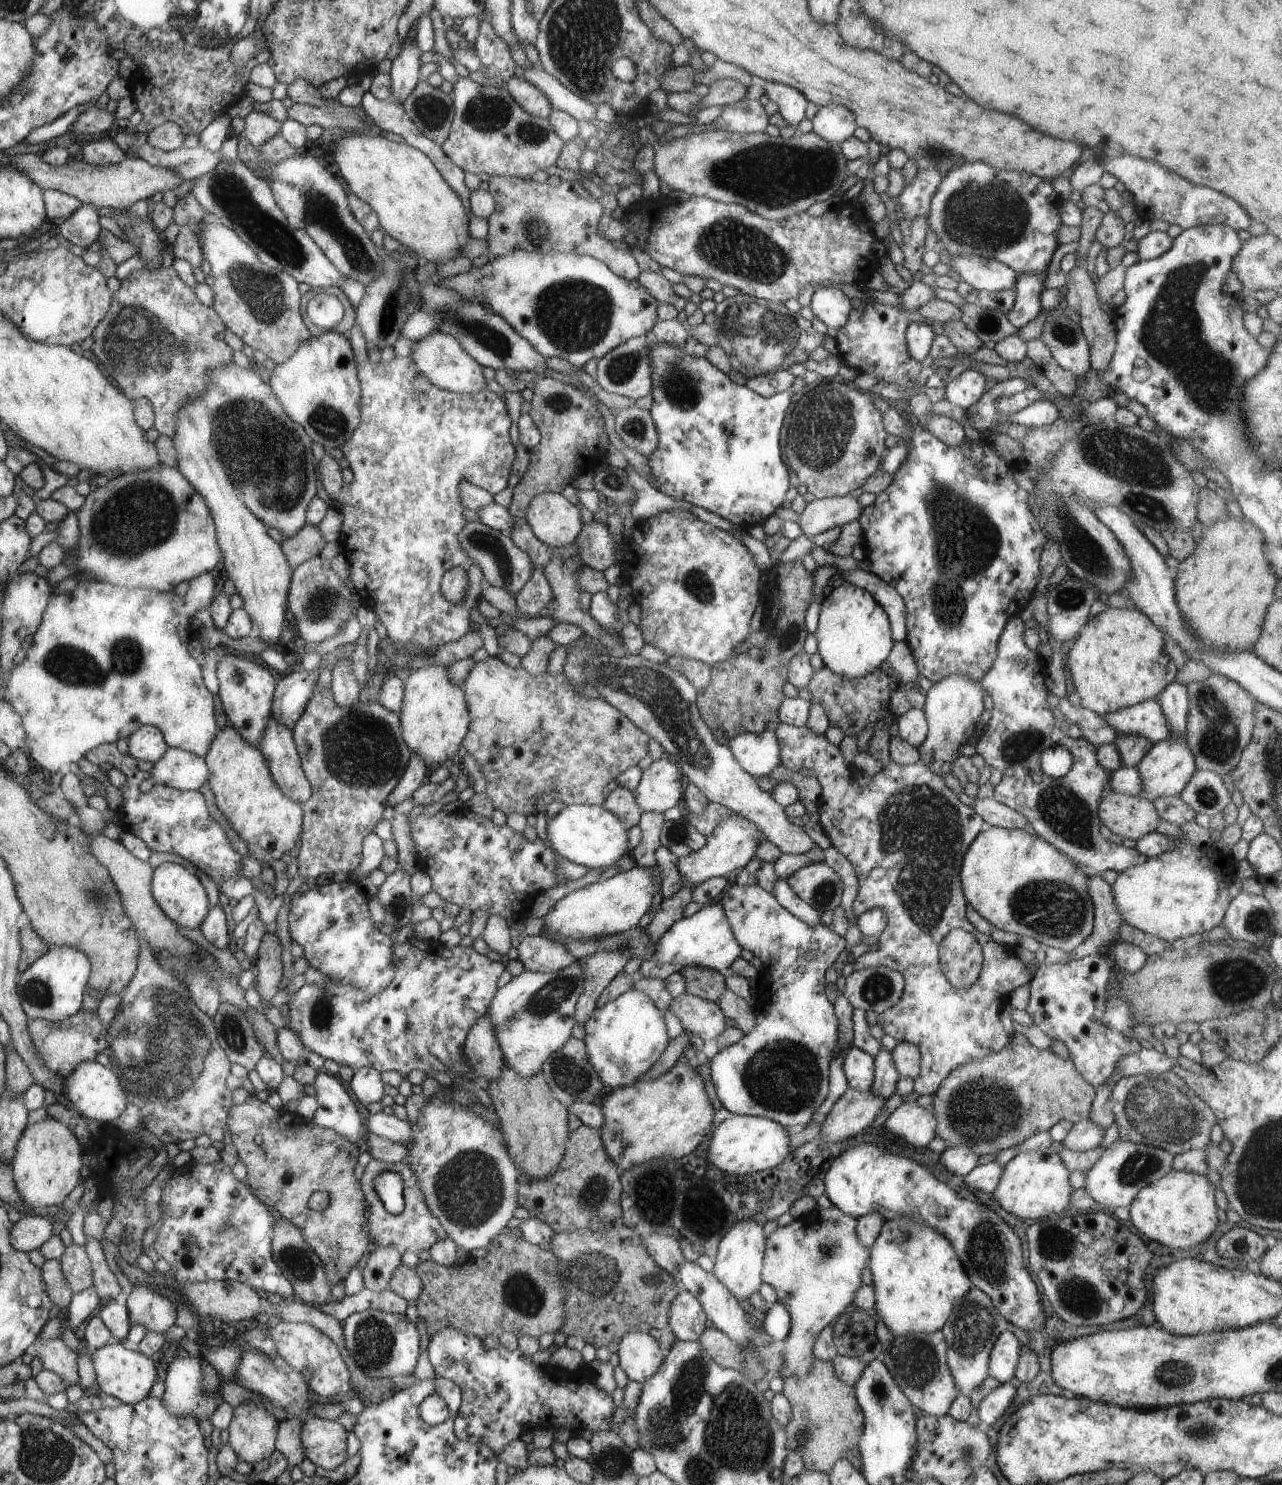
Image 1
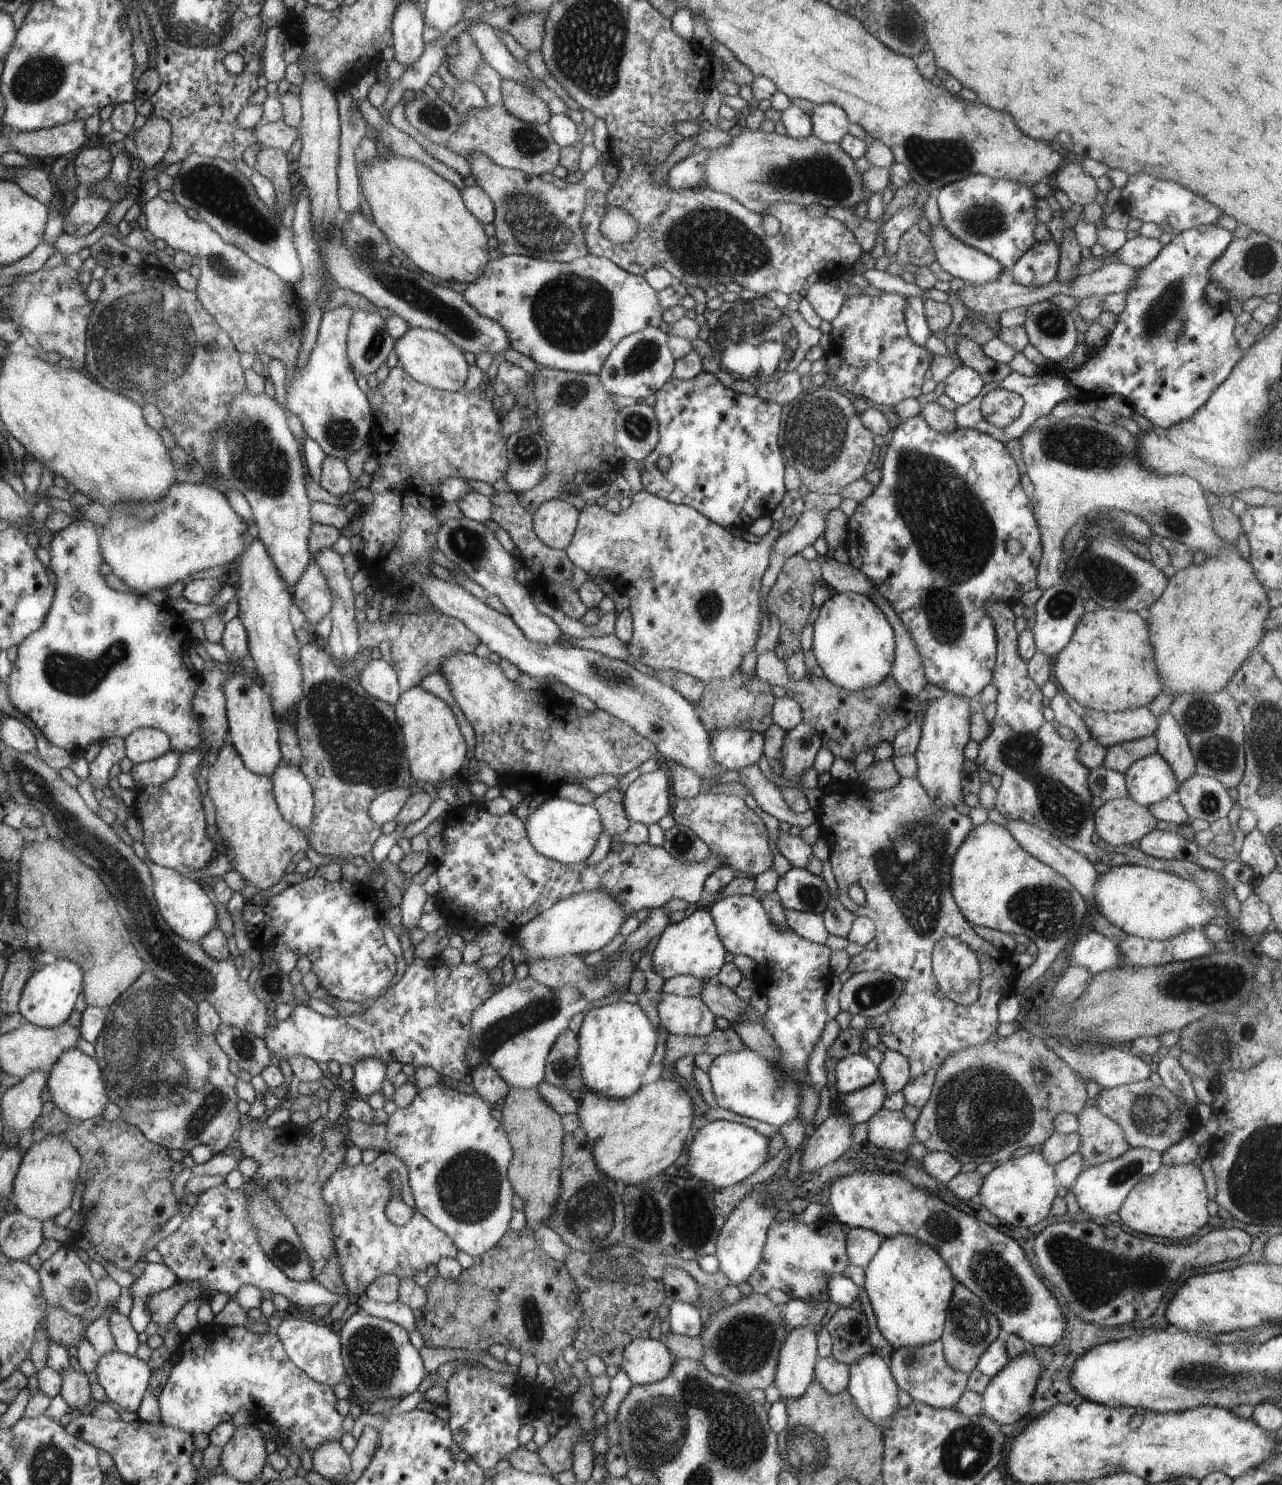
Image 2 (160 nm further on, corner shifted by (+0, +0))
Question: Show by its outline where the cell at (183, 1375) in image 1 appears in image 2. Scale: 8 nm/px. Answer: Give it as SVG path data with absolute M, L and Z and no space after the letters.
M212 1322L209 1325L198 1325L191 1333L184 1336L182 1352L180 1359L177 1363L174 1363L171 1368L170 1376L168 1376L166 1384L162 1388L158 1397L159 1411L161 1414L161 1423L169 1427L176 1427L180 1430L186 1431L188 1434L210 1434L218 1424L222 1422L232 1422L234 1414L244 1410L248 1412L256 1420L263 1422L269 1430L273 1431L276 1438L282 1438L284 1448L288 1452L294 1454L300 1454L304 1450L316 1450L326 1441L339 1441L345 1436L346 1432L346 1414L342 1414L342 1410L338 1410L338 1399L344 1395L344 1390L338 1386L328 1386L314 1379L311 1379L309 1375L299 1368L290 1358L288 1352L285 1350L284 1343L274 1333L259 1334L248 1331L245 1327L229 1327L217 1325Z

